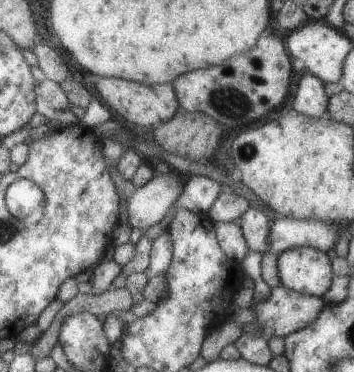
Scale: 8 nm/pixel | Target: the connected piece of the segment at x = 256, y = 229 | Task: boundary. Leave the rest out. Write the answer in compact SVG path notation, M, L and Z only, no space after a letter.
M255 208L249 209L241 216L240 228L248 243L250 251L268 253L271 250L269 241L271 221L263 212Z

